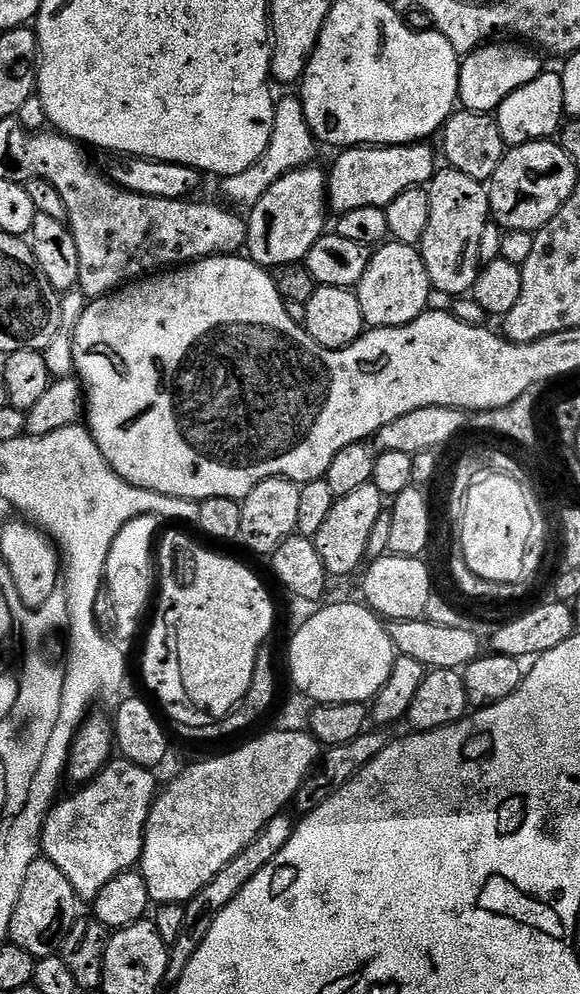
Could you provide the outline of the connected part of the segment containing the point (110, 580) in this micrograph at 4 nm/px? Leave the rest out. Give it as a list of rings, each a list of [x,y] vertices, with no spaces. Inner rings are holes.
[[[143,513],[135,515],[112,540],[105,568],[105,587],[113,603],[116,618],[116,632],[120,639],[132,639],[140,622],[139,617],[145,610],[150,596],[154,594],[154,572],[150,570],[150,560],[154,558],[154,545],[159,535],[159,517]],[[153,576],[153,580],[152,580]],[[153,584],[153,588],[152,588]]]

